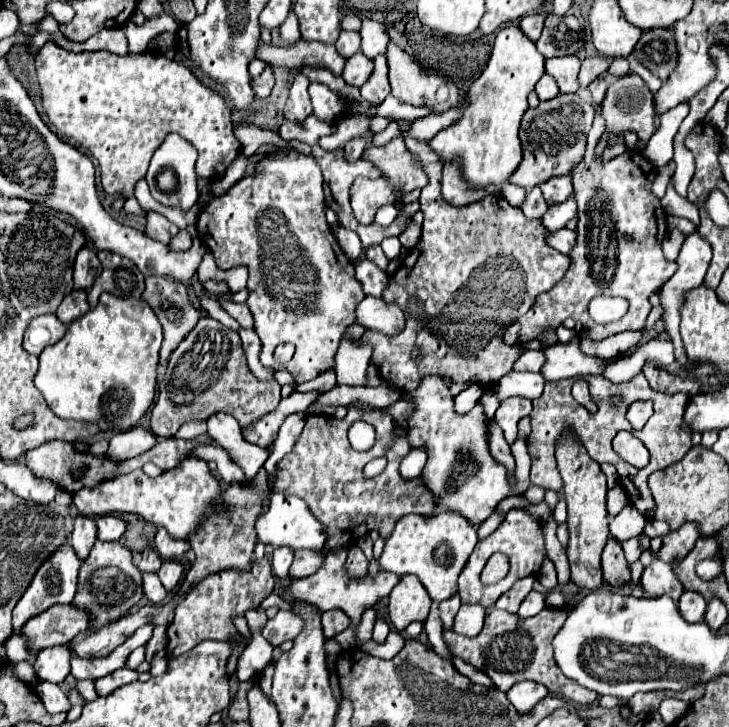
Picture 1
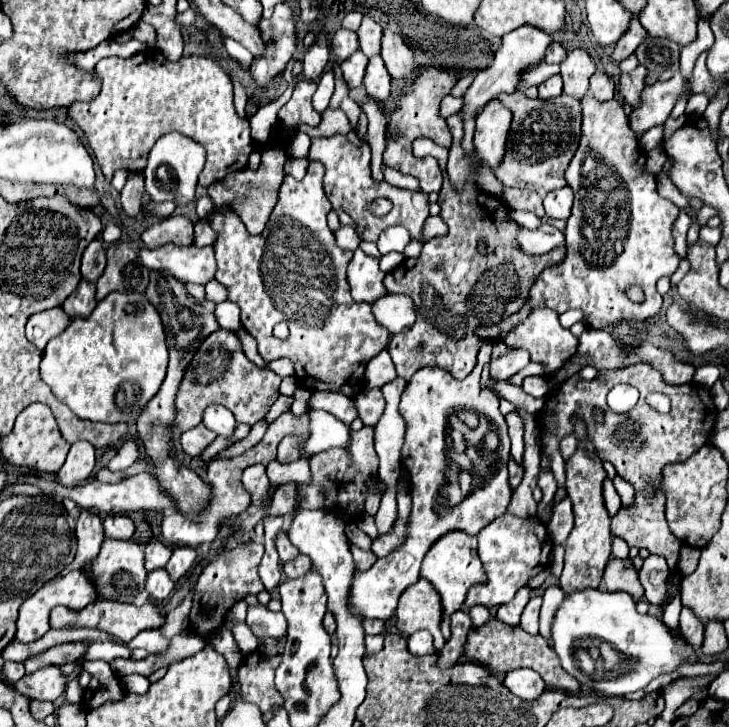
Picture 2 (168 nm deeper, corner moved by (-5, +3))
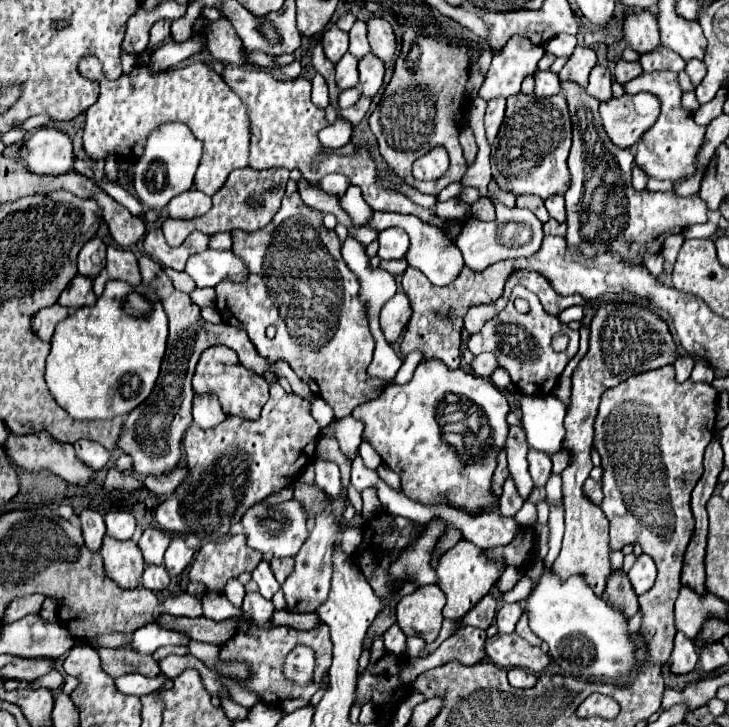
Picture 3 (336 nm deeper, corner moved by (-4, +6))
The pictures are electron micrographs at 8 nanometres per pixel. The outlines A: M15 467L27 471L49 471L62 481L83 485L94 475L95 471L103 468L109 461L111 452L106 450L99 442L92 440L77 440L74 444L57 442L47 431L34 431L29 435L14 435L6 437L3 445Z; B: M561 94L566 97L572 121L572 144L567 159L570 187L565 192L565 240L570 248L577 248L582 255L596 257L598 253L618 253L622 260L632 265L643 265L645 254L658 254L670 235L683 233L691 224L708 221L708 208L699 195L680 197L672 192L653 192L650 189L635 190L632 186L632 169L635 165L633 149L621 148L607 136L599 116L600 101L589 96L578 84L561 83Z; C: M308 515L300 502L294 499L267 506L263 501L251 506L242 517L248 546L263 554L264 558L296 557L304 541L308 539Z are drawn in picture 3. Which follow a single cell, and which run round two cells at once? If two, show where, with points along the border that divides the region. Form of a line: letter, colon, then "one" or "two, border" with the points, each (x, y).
A: two, border (73, 444), (75, 455), (95, 470)
B: one
C: one

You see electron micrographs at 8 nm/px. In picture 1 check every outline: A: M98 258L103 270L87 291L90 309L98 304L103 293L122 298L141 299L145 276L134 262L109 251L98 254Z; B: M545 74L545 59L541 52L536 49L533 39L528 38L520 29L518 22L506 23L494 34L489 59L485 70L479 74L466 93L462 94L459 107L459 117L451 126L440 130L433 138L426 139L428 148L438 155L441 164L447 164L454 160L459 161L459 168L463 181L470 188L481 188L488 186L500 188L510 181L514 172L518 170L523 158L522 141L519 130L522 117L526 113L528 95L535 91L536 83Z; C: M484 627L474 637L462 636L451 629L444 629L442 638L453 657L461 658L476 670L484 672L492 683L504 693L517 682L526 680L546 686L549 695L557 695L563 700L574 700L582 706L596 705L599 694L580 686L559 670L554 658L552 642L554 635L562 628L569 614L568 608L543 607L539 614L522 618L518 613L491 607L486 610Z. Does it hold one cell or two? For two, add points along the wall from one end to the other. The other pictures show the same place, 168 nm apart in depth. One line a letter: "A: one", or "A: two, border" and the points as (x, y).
A: one
B: one
C: one

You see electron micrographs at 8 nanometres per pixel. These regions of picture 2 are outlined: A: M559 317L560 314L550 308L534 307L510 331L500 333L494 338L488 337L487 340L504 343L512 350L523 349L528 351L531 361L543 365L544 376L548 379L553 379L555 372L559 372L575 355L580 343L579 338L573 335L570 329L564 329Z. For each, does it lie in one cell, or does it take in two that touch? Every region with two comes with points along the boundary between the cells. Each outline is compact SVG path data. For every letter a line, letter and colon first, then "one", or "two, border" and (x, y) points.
A: one

